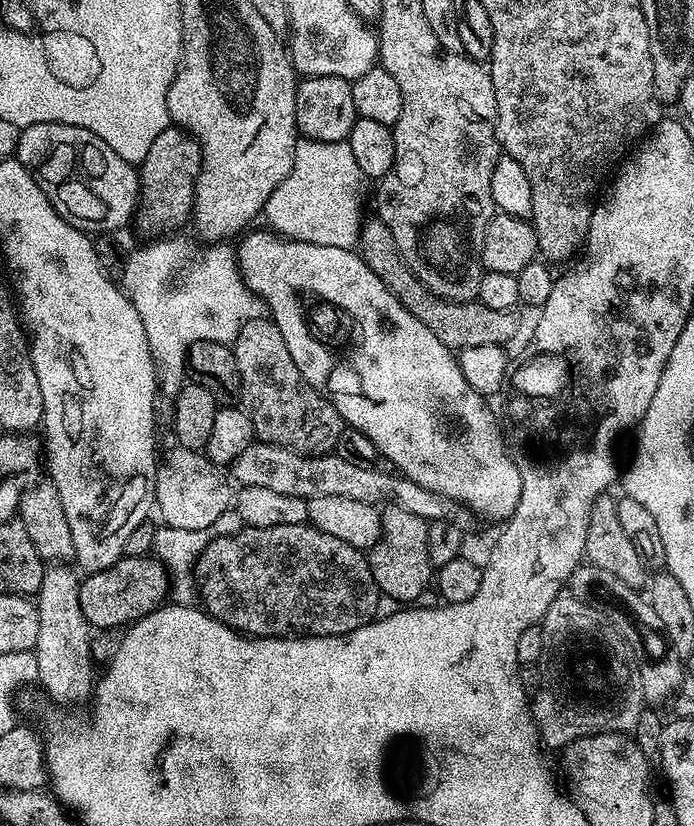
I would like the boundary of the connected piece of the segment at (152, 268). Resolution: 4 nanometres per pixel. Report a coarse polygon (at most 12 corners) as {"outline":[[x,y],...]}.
{"outline":[[231,243],[129,251],[118,277],[180,393],[194,342],[231,346],[264,301]]}

